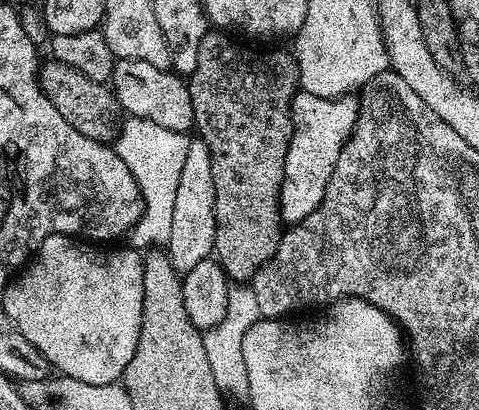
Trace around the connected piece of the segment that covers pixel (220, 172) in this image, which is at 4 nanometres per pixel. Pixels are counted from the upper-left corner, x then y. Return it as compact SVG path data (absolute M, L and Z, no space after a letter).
M210 30L199 45L199 61L195 65L193 74L188 76L189 92L191 93L191 109L193 110L193 125L196 134L207 145L211 157L211 177L215 177L215 259L221 264L228 278L233 281L252 280L253 274L277 252L277 246L281 244L283 224L281 222L281 186L285 176L285 162L287 161L287 149L293 136L293 116L290 107L294 95L299 90L299 74L297 61L292 54L284 55L281 51L252 51L233 39L228 39L228 34L220 30Z

